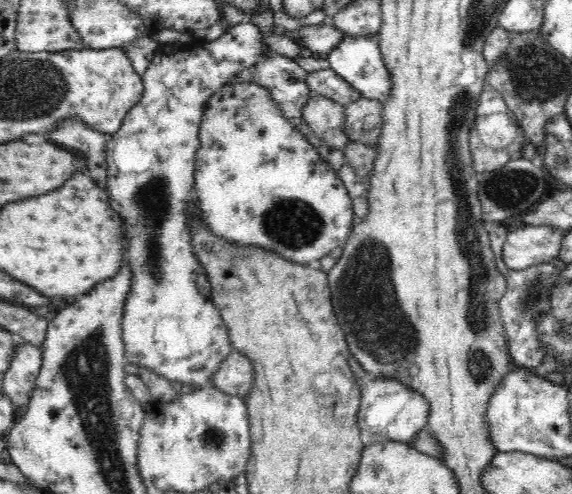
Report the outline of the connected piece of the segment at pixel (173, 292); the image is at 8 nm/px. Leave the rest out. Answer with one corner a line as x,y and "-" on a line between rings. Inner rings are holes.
245,20
231,27
226,32
223,32
219,39
213,42
203,40
185,45
179,43
161,45
155,53
154,59
151,60
151,63
142,75
144,90
139,103
137,103
135,107
132,107
127,113
119,131
117,131
117,135
112,134
113,139
106,142
105,159
107,160
107,179
105,190
109,194
110,199
113,199
113,205
119,203
119,207
121,207
119,213
121,213
121,217
125,217
125,223
127,223
127,229
125,229
125,235
127,235
126,251
128,253
129,266
131,266
131,272
133,272
131,291
127,293
127,299
125,299
121,323
122,338
123,342
125,342
125,358
127,358
127,363
135,363
139,368
145,367
153,370
160,376
167,378
167,380
171,380
175,385
177,385
177,383
188,385
188,390
213,387
211,381
212,375
215,373
216,369
219,369
223,358
228,353
231,353
232,348
232,343
227,333
227,326
224,324
219,310
216,308
216,305
211,303
208,296
199,293
196,281
200,274
201,265
195,254
193,254
191,232
187,225
188,219
192,216
192,211
199,207
199,202
196,200
194,193
195,153
197,153
197,149
199,149
199,145
201,145
201,140
199,140
199,127
202,125
203,115
206,109
205,105
207,105
209,97
211,97
213,93
217,93
227,81
230,81
241,71
245,71
245,69
257,65
257,61
262,59
266,51
264,44
265,36
266,35
257,28
257,25
254,25
254,23
249,20
-
121,139
123,139
123,145
121,145
121,149
117,151
117,143
119,143
-
135,141
137,141
139,145
149,147
149,153
151,153
151,151
157,153
157,155
155,155
155,161
151,161
151,167
145,169
145,171
141,171
141,173
135,171
135,169
133,169
133,171
131,171
131,169
125,169
127,165
123,165
123,169
121,169
121,151
123,151
123,147
125,147
125,149
131,149
131,147
135,145

